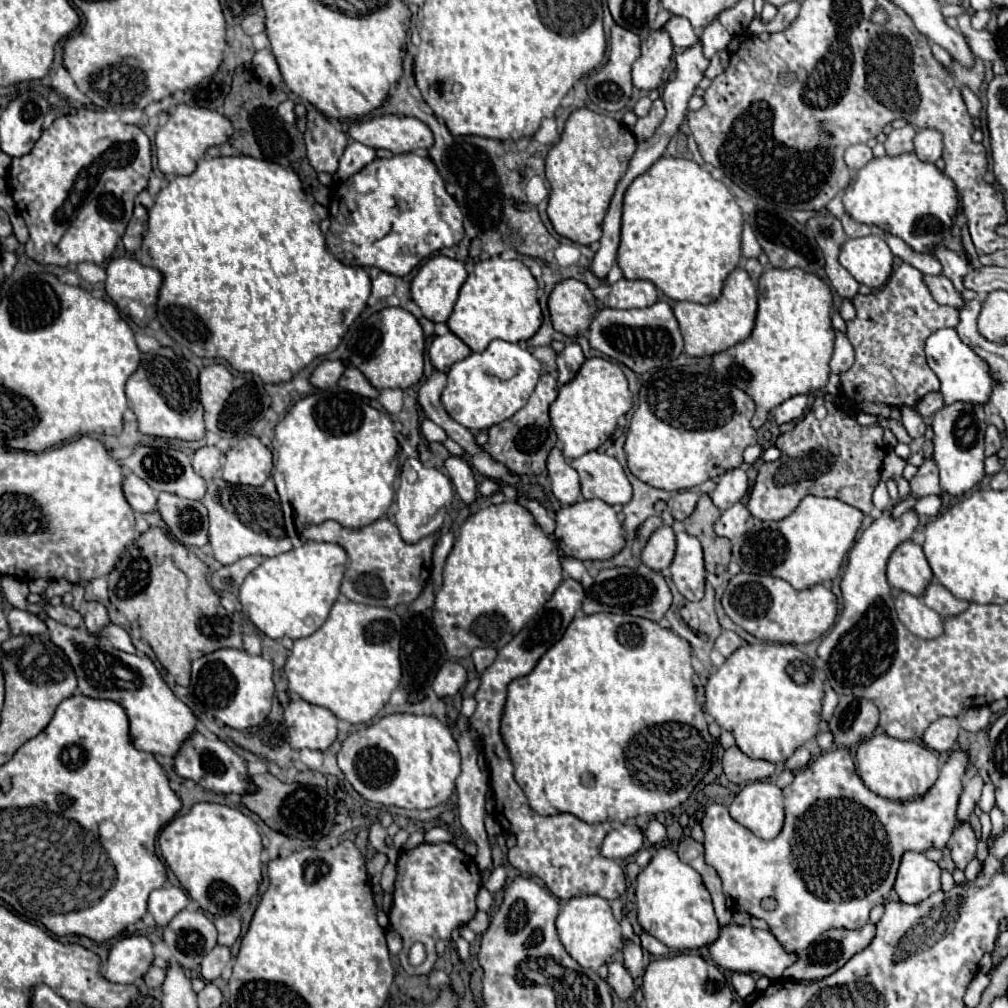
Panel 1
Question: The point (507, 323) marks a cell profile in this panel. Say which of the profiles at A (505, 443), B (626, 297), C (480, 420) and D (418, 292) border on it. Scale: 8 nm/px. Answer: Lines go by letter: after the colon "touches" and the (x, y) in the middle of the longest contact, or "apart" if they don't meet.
A: apart
B: apart
C: touches (493, 340)
D: touches (457, 296)

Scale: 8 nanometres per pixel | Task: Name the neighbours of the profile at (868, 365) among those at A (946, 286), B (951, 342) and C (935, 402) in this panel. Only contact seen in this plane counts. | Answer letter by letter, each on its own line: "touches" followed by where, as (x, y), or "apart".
A: touches (934, 298)
B: touches (925, 354)
C: touches (924, 396)

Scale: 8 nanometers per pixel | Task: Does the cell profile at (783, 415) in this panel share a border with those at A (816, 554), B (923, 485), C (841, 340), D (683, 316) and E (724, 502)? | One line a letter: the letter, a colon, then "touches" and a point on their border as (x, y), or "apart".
A: apart
B: apart
C: apart
D: apart
E: apart

